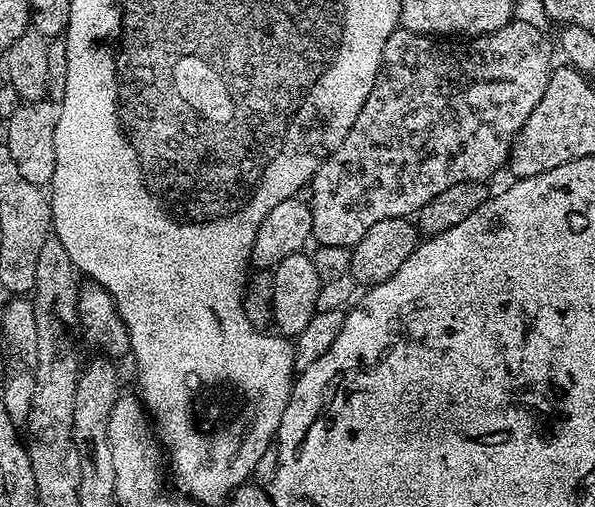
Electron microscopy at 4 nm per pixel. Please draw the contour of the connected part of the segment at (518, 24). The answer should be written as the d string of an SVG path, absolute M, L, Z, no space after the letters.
M512 18L511 22L489 35L477 35L466 41L448 41L443 37L418 35L402 29L395 30L385 41L379 76L369 97L365 97L365 105L361 105L361 113L357 113L357 121L353 121L353 129L349 129L345 141L341 141L338 149L319 166L309 184L309 192L311 191L309 202L313 213L311 234L314 242L320 247L337 245L350 249L357 245L357 241L361 241L361 237L365 237L365 233L369 233L369 229L373 229L373 225L377 225L377 221L385 221L389 217L406 219L414 216L425 205L429 205L433 197L445 193L445 189L449 189L452 185L461 185L465 181L481 183L490 180L490 175L499 166L502 168L506 164L507 157L511 153L511 143L517 137L521 125L529 121L529 113L533 113L537 101L541 101L541 96L545 94L545 85L549 85L553 62L551 63L551 47L547 44L547 37L533 25L525 25L525 21L517 18Z

